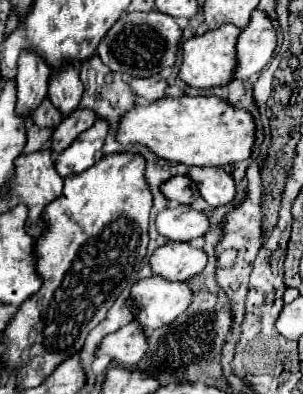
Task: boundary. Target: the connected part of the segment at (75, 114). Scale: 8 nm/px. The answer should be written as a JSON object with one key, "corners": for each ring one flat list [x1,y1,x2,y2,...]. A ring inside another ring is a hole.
{"corners":[[76,109,68,117,64,117,62,123,52,133,52,149,54,149,54,153,64,151,80,133,90,129,96,123,96,119,98,117,94,117,94,113,90,113,88,109]]}

